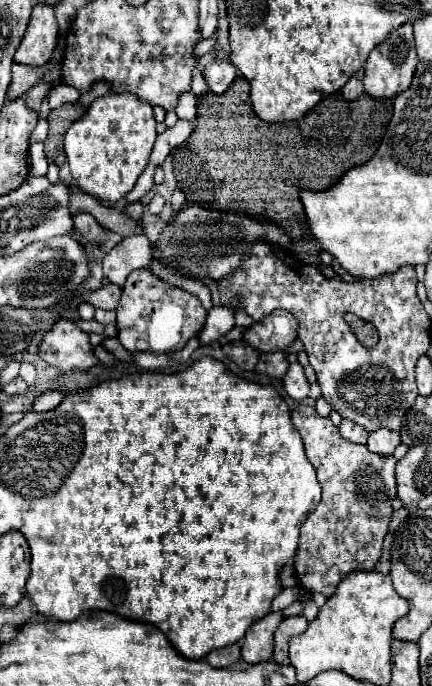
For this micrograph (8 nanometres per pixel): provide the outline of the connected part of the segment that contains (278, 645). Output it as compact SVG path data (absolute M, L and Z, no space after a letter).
M291 616L291 618L285 618L277 632L275 632L275 662L277 664L283 664L287 666L289 664L289 640L301 632L307 630L307 620L303 616Z

